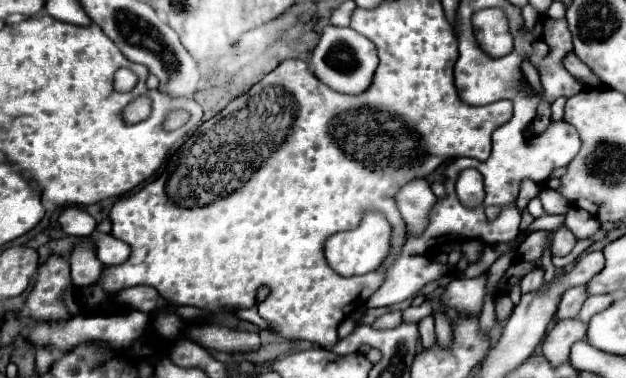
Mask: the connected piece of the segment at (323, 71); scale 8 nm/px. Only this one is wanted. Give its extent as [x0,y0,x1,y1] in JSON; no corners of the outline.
[312,24,378,94]

